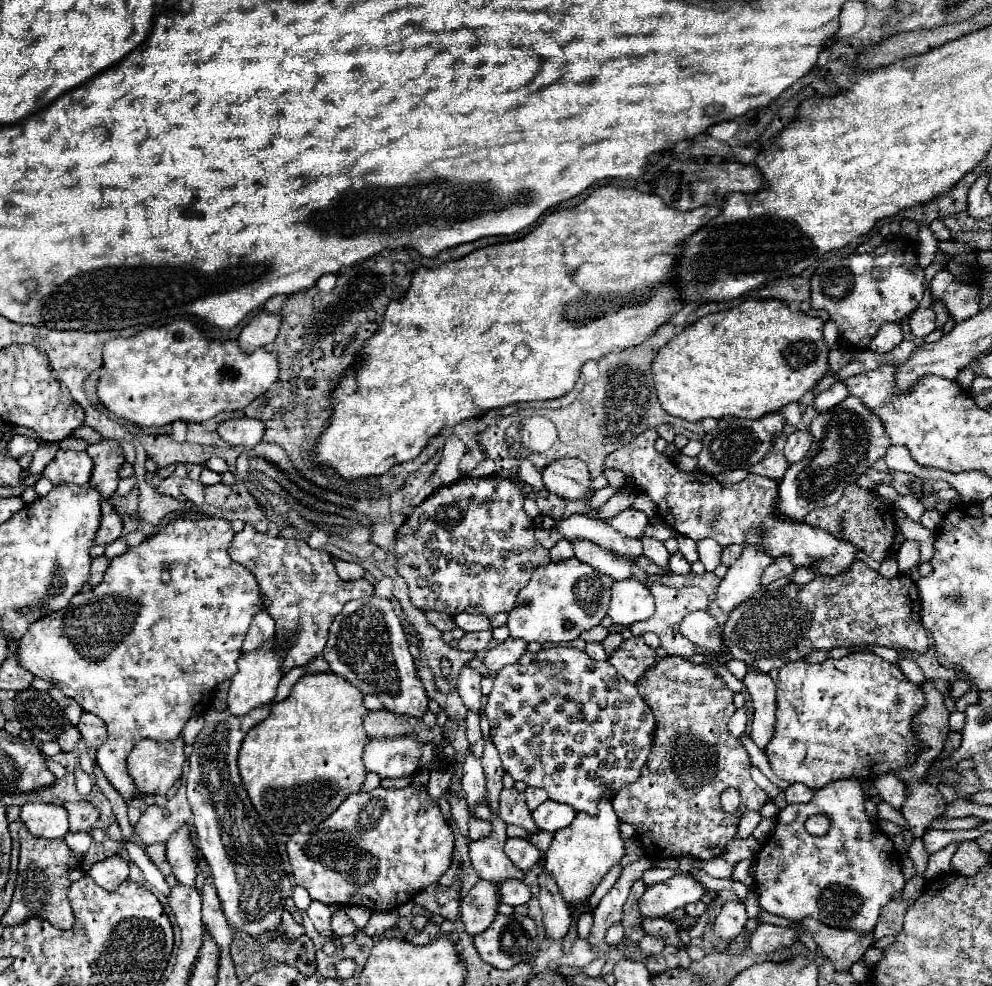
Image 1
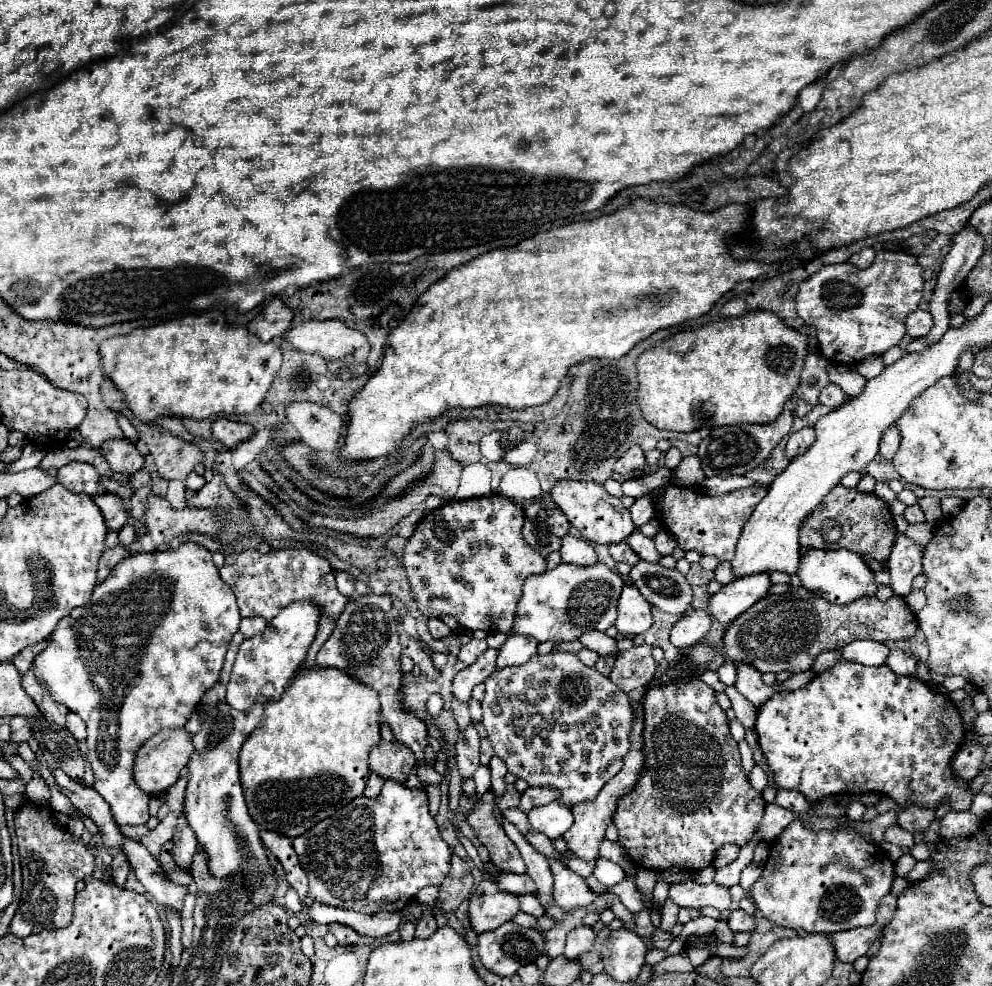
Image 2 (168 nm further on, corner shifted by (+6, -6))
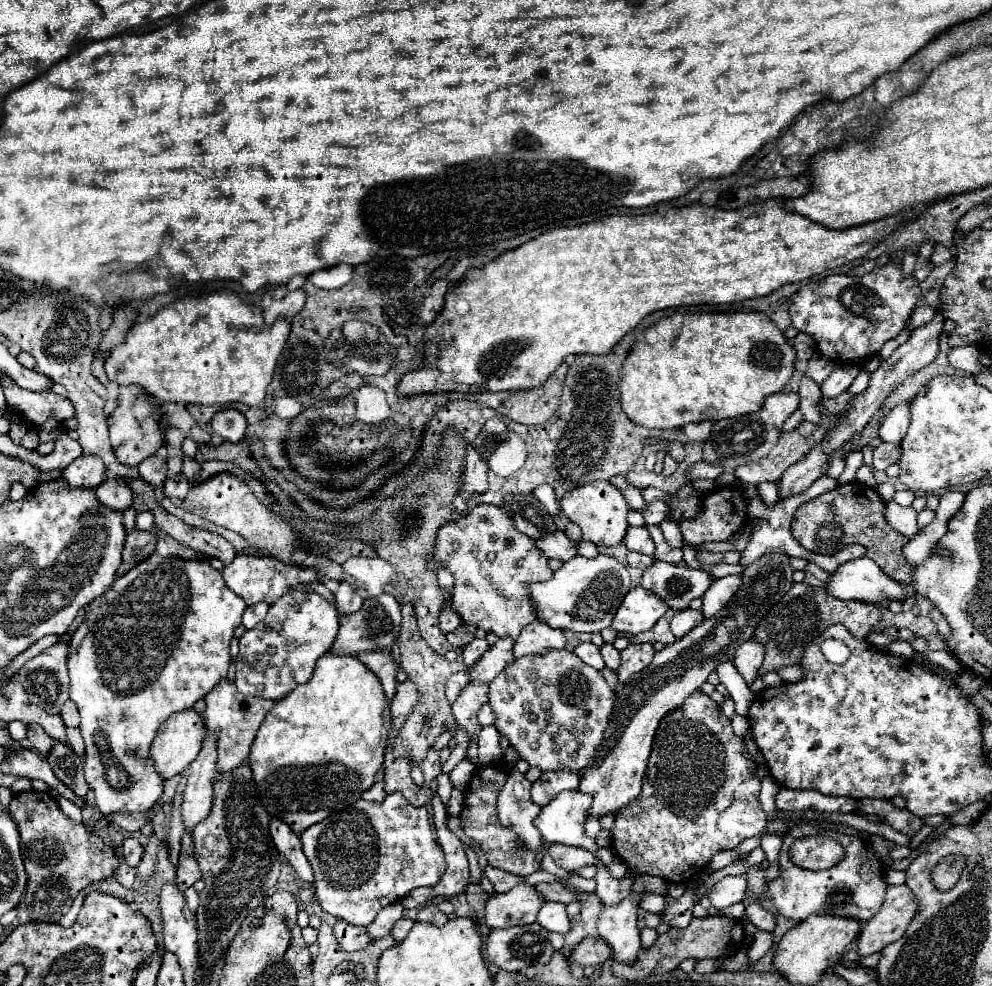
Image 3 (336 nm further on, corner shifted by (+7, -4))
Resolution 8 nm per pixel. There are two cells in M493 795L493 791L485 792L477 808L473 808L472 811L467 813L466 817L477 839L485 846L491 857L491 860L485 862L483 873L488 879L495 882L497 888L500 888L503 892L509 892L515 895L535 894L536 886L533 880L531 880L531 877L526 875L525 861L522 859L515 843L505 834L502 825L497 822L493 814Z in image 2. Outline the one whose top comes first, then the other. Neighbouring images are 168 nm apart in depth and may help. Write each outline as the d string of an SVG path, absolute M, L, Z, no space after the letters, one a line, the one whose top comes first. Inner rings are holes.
M493 791L485 792L477 808L467 813L466 820L471 825L477 839L488 850L491 862L505 872L526 875L525 861L515 843L505 834L494 812Z
M491 860L485 862L484 868L484 875L495 882L497 888L500 888L501 891L515 895L535 894L536 886L528 875L505 872L493 864Z

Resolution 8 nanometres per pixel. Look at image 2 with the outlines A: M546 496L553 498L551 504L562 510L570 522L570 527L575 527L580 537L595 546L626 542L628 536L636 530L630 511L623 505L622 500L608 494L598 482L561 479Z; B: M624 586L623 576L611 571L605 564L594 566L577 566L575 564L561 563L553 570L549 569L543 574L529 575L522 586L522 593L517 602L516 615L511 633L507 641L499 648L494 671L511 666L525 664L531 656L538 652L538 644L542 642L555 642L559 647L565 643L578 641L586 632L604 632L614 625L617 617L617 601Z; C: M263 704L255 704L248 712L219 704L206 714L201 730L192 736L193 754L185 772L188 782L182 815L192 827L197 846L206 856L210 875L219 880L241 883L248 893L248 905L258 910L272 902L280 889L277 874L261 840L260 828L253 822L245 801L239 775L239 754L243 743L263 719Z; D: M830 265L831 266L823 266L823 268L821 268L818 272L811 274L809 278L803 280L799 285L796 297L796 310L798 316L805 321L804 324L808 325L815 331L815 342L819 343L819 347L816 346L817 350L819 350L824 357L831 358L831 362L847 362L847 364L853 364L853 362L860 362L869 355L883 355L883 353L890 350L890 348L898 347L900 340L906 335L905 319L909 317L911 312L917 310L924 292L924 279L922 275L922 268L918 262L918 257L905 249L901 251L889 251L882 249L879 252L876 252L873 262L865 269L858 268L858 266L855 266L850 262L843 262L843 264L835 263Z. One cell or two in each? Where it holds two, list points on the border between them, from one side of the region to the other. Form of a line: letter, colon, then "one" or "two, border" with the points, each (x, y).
A: one
B: two, border (509, 633), (527, 635), (538, 643)
C: one
D: one

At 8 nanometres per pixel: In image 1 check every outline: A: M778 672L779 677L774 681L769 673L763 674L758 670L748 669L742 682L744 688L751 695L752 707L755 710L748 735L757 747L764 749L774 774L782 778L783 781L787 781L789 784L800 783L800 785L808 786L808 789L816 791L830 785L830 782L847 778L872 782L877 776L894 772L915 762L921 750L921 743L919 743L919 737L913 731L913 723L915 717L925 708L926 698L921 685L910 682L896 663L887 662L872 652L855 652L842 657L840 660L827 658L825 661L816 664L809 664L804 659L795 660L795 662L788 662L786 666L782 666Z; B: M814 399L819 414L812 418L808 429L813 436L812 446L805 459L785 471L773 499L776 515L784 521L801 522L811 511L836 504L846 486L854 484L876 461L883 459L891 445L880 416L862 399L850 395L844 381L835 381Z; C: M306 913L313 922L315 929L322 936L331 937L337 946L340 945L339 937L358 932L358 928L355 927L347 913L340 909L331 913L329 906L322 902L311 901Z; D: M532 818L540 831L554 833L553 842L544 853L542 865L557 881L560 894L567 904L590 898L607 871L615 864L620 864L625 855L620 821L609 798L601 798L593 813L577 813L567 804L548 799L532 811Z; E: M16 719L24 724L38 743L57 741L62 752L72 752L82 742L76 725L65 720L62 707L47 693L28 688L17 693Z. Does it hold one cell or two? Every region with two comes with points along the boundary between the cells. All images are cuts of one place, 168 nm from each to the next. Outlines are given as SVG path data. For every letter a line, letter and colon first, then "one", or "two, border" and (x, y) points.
A: two, border (776, 681), (772, 733), (765, 748)
B: two, border (849, 394), (833, 407), (819, 412)
C: two, border (332, 913), (329, 919), (329, 927), (337, 938)
D: two, border (577, 813), (569, 825), (558, 829), (554, 833)
E: one

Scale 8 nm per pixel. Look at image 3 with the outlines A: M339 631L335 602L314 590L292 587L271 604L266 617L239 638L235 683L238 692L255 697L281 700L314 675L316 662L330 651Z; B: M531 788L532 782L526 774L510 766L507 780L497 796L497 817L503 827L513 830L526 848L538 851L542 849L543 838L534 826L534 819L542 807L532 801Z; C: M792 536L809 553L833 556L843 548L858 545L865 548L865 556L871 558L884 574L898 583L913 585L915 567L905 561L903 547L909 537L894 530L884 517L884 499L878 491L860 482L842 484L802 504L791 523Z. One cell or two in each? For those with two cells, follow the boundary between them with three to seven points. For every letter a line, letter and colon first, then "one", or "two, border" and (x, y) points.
A: one
B: one
C: one

